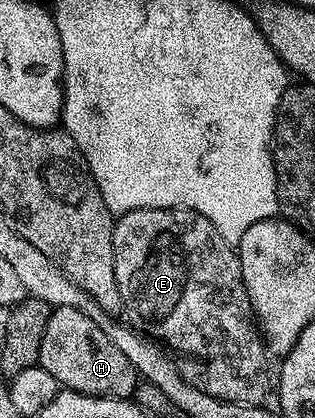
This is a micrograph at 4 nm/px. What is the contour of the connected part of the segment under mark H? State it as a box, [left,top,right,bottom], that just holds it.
[37,306,139,399]

